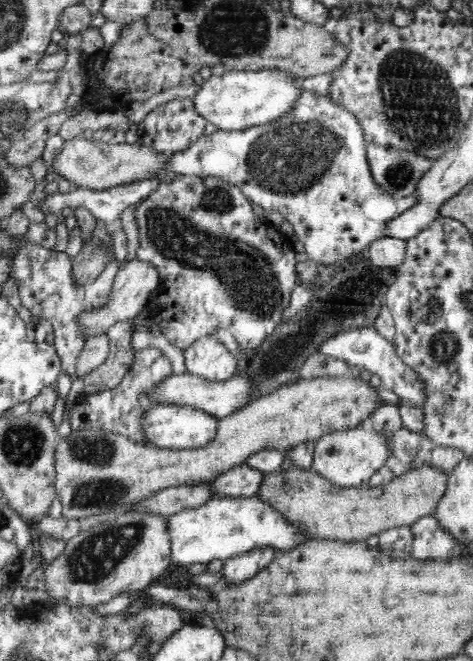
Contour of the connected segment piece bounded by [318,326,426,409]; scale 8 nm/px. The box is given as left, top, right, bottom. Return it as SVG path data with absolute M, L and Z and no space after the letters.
M373 327L358 328L356 330L342 330L336 337L333 337L318 350L328 356L336 356L341 360L346 360L358 368L366 368L362 372L374 372L380 376L382 386L394 399L404 400L410 407L416 409L425 408L426 394L424 394L425 382L416 373L416 370L408 367L401 361L397 354L393 342L383 338Z

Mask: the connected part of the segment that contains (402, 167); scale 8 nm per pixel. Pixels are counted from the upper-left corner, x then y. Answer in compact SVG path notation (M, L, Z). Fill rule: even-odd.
M367 144L367 157L371 174L393 197L410 197L415 193L419 178L431 168L432 159L396 147Z

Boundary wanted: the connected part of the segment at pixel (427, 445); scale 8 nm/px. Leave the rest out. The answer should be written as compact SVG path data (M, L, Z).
M402 428L390 438L390 447L392 452L386 466L392 471L394 478L432 462L434 443L422 434L414 434Z

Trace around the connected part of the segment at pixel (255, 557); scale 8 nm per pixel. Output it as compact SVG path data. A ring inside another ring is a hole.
M252 550L236 558L223 561L221 580L228 582L246 582L254 578L274 558L274 550Z

